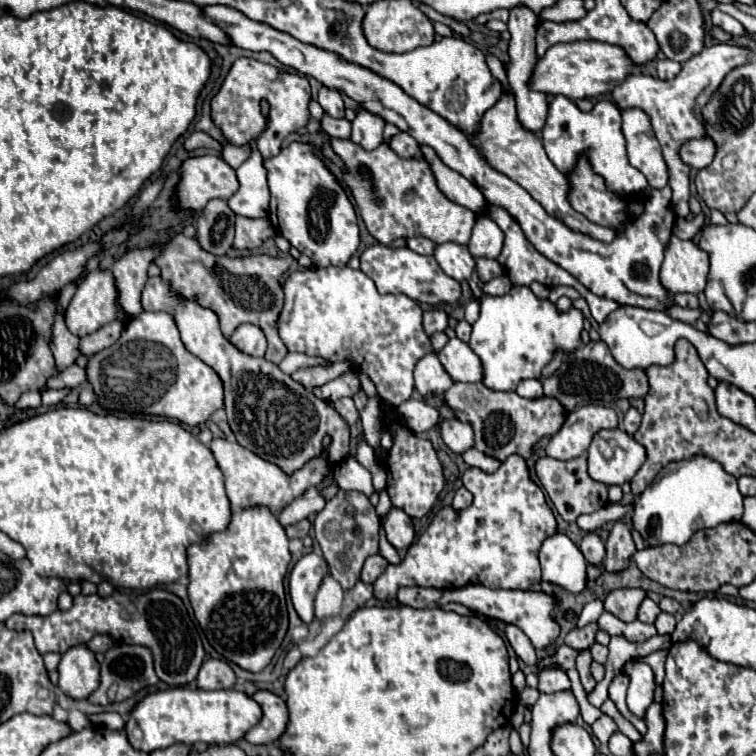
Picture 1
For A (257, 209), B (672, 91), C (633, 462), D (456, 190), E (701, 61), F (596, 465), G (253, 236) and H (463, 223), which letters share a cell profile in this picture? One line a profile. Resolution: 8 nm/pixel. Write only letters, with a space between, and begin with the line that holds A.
A
B E
C F
D
G
H

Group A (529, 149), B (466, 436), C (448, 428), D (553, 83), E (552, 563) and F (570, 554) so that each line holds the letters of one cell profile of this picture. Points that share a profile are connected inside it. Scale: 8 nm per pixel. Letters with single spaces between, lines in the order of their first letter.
A
B C
D
E F

